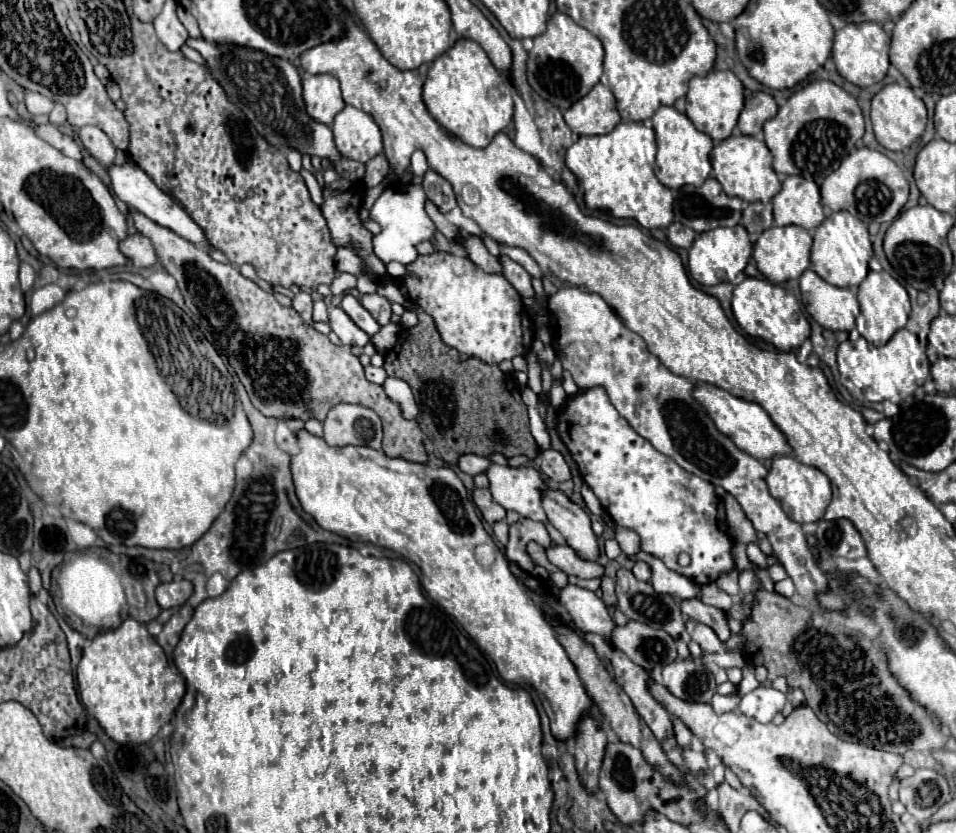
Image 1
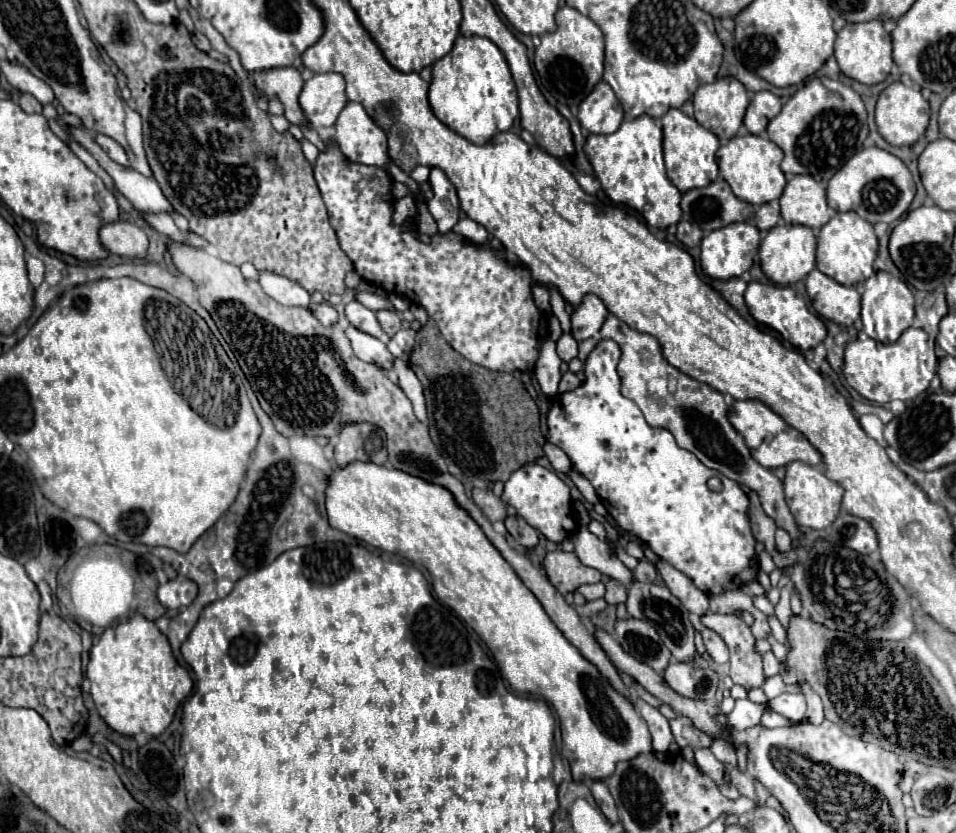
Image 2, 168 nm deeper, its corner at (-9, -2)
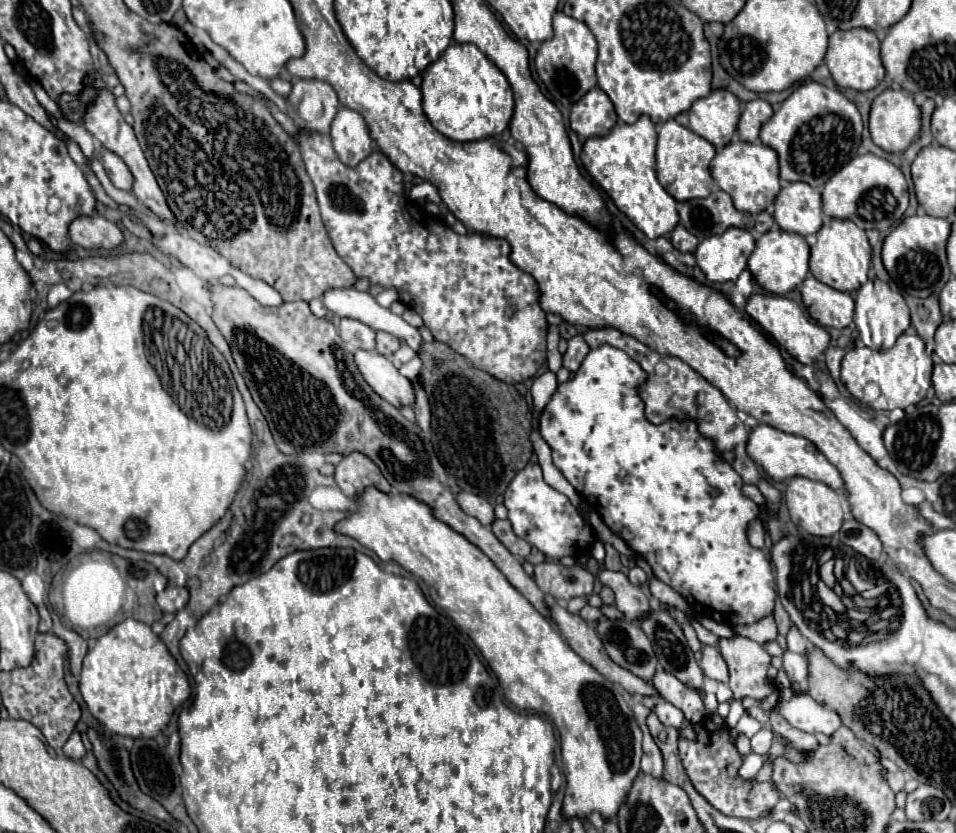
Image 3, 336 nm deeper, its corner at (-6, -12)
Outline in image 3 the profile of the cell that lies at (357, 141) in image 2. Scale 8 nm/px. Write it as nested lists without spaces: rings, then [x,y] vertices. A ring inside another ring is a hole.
[[[340,107],[338,115],[334,117],[330,137],[340,161],[350,167],[356,167],[374,151],[374,141],[362,115],[346,107]]]

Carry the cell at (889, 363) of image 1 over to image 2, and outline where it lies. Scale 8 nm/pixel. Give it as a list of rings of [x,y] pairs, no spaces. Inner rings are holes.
[[[913,324],[903,331],[903,335],[895,343],[877,343],[873,339],[853,341],[845,347],[845,367],[843,367],[847,383],[865,399],[873,403],[889,403],[893,399],[909,401],[923,393],[931,379],[937,373],[937,355],[935,344],[931,345],[929,336],[920,327]]]

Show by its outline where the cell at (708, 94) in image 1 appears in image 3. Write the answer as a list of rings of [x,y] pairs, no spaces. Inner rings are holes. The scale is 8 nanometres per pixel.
[[[728,89],[712,91],[708,97],[698,99],[690,111],[690,129],[696,135],[708,139],[716,151],[724,149],[736,133],[736,125],[740,119],[740,101]]]

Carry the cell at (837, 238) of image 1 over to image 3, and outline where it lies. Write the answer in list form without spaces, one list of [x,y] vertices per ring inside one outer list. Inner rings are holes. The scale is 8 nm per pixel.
[[[828,219],[816,237],[816,245],[810,249],[810,273],[818,281],[838,291],[858,291],[868,281],[872,257],[872,247],[868,243],[866,231],[856,227],[856,223],[850,219]]]

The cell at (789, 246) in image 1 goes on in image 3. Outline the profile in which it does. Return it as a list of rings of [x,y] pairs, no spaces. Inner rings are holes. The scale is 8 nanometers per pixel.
[[[774,227],[772,231],[764,233],[756,241],[756,249],[748,259],[748,269],[752,271],[758,285],[764,287],[768,293],[786,295],[788,291],[802,285],[802,281],[806,279],[808,255],[810,255],[810,247],[802,235],[788,233],[788,231],[782,231],[780,227]]]

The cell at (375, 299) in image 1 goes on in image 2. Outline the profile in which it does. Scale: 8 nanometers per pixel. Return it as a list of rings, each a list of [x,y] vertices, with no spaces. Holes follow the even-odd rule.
[[[385,309],[385,311],[379,311],[379,313],[377,313],[377,319],[379,319],[383,331],[385,331],[389,337],[393,337],[393,335],[401,329],[401,317],[399,317],[397,311],[387,311],[387,309]]]

